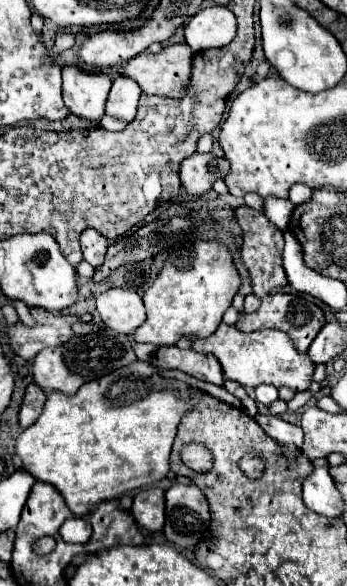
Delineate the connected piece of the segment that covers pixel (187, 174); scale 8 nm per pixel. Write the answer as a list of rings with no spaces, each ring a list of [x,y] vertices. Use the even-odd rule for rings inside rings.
[[[193,153],[181,163],[179,175],[181,185],[193,197],[205,195],[215,181],[229,173],[229,163],[225,157],[215,157],[213,153]]]

